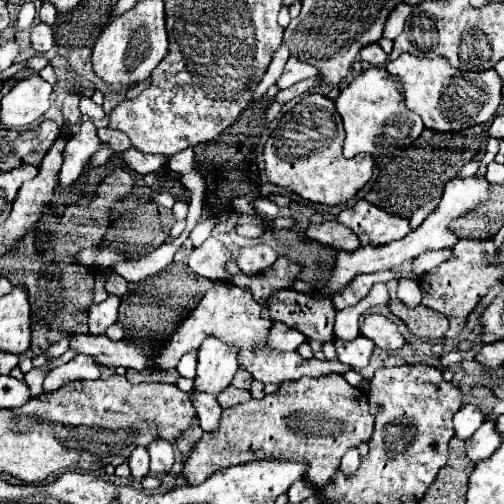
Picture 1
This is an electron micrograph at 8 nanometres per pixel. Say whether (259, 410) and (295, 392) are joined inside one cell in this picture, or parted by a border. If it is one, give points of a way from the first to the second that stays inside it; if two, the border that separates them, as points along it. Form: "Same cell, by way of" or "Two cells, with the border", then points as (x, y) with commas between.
Same cell, by way of (287, 405)

